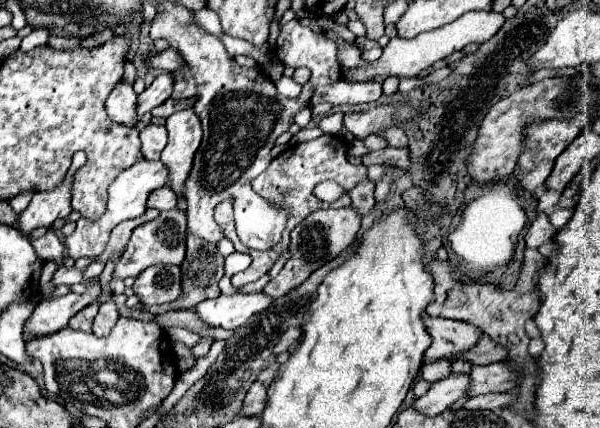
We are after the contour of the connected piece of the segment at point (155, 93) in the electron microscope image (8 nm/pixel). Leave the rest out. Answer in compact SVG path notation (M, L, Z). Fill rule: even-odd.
M163 72L159 74L153 84L149 88L145 88L143 94L139 94L139 100L137 100L137 118L141 118L145 112L153 110L155 106L163 104L169 96L171 96L171 88L173 88L173 76L171 72Z

